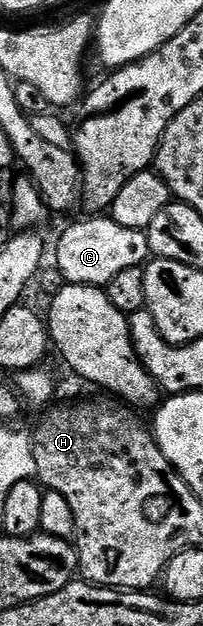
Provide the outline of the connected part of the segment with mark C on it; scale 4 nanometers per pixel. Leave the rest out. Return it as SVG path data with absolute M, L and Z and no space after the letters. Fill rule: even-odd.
M109 216L86 217L90 218L72 223L58 238L58 270L69 285L105 288L117 274L142 266L151 257L144 230L124 228Z

